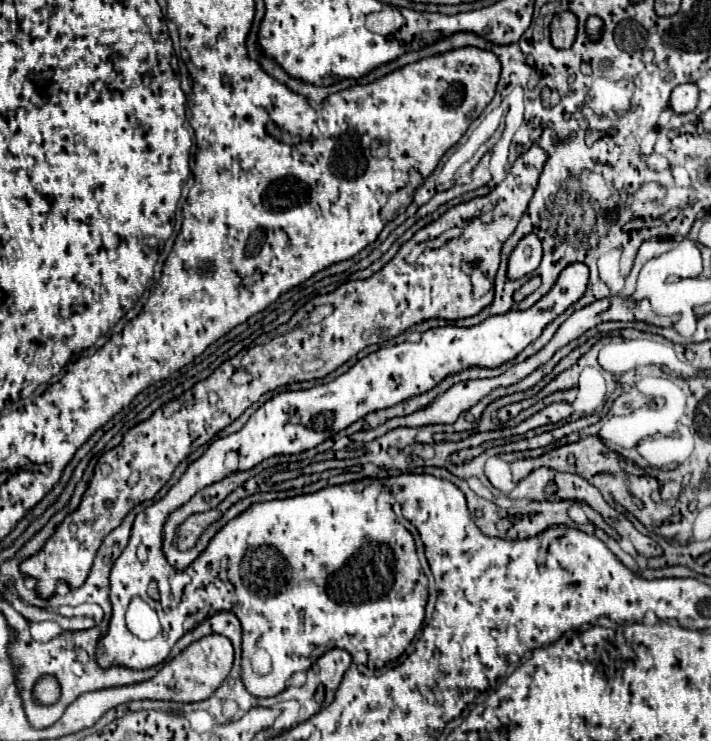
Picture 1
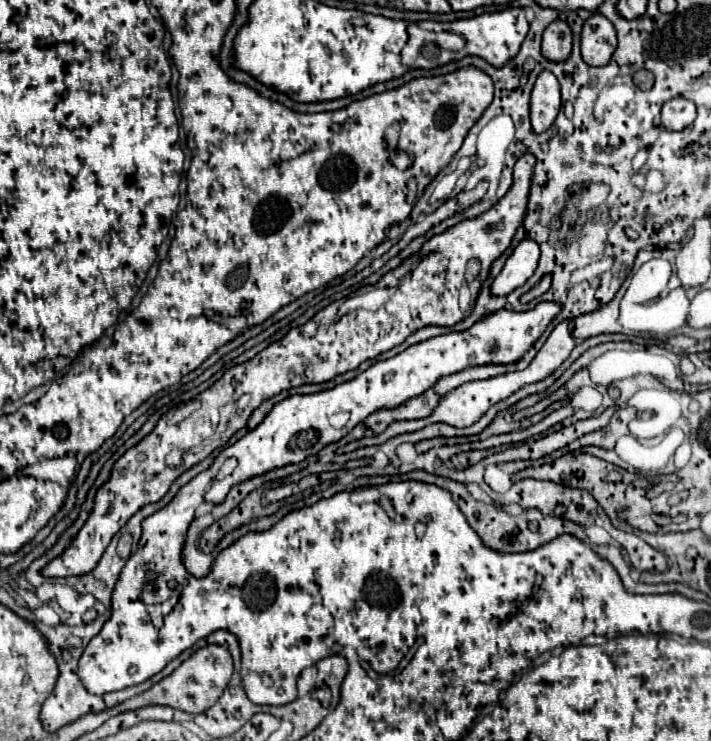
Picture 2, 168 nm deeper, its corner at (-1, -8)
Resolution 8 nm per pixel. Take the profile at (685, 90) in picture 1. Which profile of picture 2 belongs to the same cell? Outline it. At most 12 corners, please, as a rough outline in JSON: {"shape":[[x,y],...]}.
{"shape":[[687,98],[663,104],[661,126],[683,130],[695,120]]}

